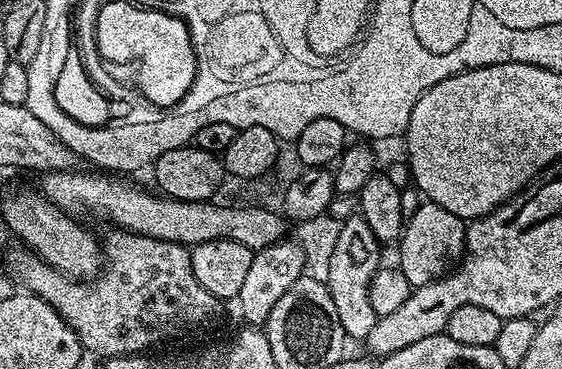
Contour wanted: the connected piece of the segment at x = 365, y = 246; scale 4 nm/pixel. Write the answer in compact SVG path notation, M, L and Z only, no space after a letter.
M356 214L342 221L335 250L325 268L325 283L330 290L330 297L333 298L342 329L352 341L364 341L378 320L376 311L369 302L368 287L371 285L373 274L381 266L379 251L379 240L363 216Z

